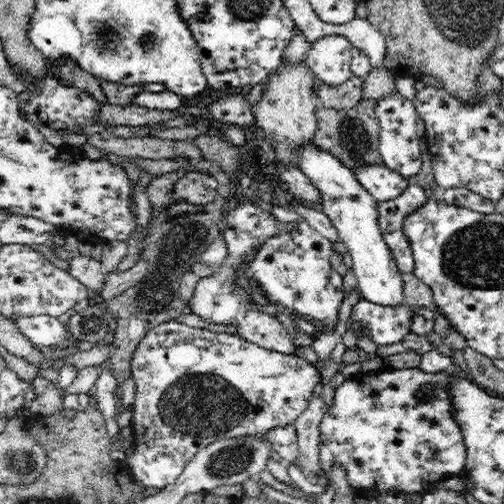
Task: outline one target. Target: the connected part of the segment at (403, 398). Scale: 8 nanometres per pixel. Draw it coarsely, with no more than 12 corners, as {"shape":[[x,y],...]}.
{"shape":[[451,369],[342,382],[321,470],[371,496],[462,472]]}

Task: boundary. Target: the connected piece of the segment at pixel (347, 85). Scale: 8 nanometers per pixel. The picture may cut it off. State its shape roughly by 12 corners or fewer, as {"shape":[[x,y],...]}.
{"shape":[[350,76],[344,84],[318,83],[318,105],[344,110],[362,97],[364,78]]}

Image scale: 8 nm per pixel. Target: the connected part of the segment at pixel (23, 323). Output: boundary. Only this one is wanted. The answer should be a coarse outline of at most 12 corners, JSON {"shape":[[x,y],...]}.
{"shape":[[14,316],[35,346],[68,348],[75,338],[54,316]]}

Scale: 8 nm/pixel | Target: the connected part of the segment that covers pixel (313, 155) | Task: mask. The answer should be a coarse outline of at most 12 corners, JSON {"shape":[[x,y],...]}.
{"shape":[[313,144],[298,169],[352,256],[361,299],[403,304],[377,200]]}

